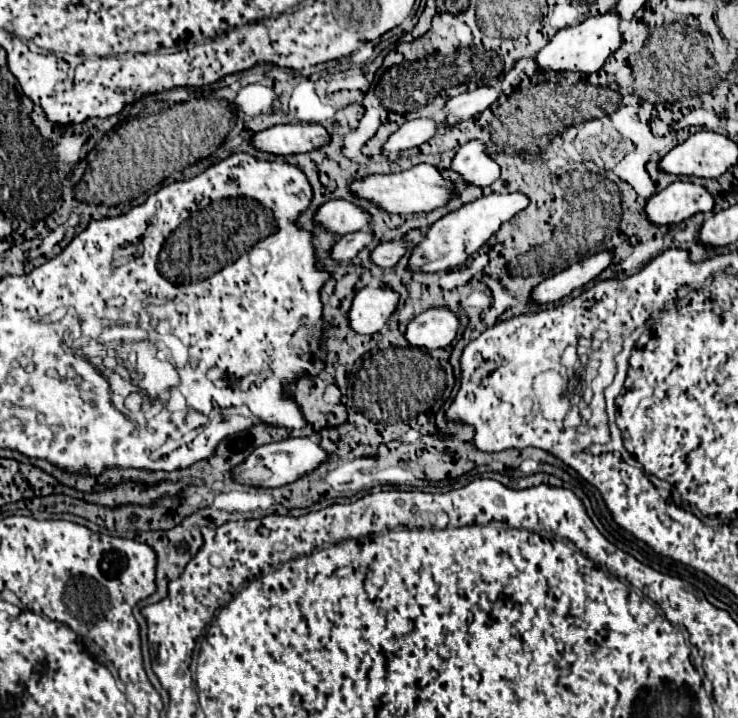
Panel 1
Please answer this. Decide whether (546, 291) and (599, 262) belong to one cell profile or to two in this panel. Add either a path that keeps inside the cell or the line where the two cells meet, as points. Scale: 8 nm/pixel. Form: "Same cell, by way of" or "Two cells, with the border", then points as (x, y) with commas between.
Same cell, by way of (577, 274)

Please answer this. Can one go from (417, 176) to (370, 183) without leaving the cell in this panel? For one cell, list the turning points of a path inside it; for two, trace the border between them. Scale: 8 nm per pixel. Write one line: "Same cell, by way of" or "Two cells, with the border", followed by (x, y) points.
Same cell, by way of (397, 190)

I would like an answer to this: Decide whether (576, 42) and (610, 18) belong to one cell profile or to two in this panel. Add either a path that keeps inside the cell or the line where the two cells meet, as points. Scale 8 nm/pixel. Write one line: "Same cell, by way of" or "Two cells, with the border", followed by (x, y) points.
Same cell, by way of (593, 29)

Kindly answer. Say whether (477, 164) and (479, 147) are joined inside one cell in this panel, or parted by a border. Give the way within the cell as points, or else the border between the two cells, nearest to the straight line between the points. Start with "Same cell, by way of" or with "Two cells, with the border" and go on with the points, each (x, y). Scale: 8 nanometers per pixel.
Same cell, by way of (476, 162)

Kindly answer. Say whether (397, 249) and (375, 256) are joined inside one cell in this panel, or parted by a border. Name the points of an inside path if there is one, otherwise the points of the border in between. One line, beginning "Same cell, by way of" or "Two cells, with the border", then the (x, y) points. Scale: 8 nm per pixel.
Same cell, by way of (386, 252)

